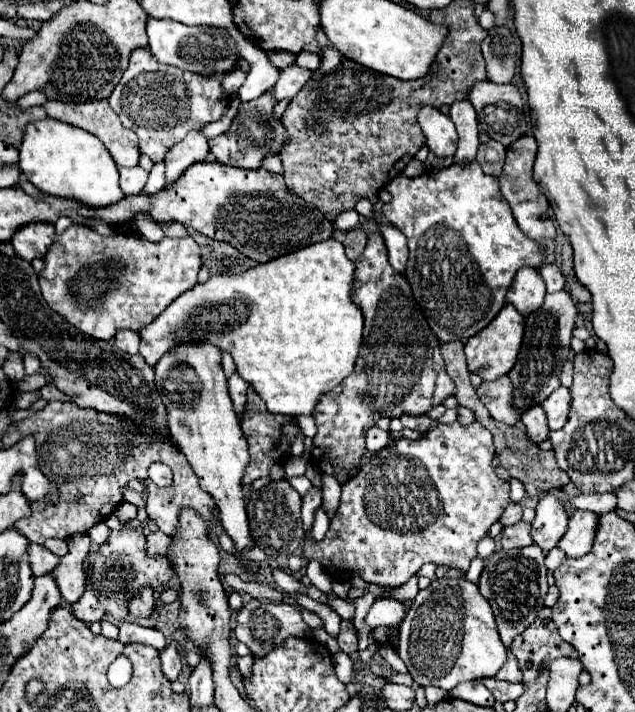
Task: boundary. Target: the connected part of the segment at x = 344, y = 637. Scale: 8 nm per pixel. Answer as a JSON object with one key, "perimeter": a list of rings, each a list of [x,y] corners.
{"perimeter":[[[341,621],[341,633],[337,637],[339,647],[343,653],[351,655],[353,651],[357,651],[357,635],[355,635],[355,627],[351,621]]]}

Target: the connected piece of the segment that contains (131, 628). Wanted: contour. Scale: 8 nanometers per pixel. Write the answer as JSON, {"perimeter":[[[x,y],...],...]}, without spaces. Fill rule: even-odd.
{"perimeter":[[[121,623],[119,625],[119,641],[121,643],[143,643],[143,645],[151,645],[157,651],[163,651],[167,647],[167,641],[163,637],[161,631],[157,629],[149,629],[149,627],[141,627],[135,623]]]}

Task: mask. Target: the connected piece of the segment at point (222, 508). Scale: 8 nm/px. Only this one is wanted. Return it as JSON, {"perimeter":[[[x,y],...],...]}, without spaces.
{"perimeter":[[[181,345],[175,351],[163,355],[159,363],[155,365],[155,383],[157,391],[167,407],[167,425],[171,431],[173,443],[181,449],[189,465],[193,467],[199,485],[203,491],[207,491],[217,507],[217,517],[225,533],[233,539],[237,551],[249,551],[255,547],[251,533],[249,533],[249,521],[247,521],[247,511],[245,511],[245,501],[243,501],[243,489],[241,489],[241,477],[245,473],[245,467],[249,463],[249,445],[243,437],[237,413],[231,405],[229,393],[227,393],[227,377],[221,367],[221,351],[215,349],[213,345]]]}

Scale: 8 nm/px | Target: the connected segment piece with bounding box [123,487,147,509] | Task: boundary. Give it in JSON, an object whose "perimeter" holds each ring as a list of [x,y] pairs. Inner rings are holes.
{"perimeter":[[[125,487],[125,489],[123,489],[123,501],[129,501],[129,503],[137,505],[139,509],[145,507],[145,499],[147,499],[147,495],[141,495],[141,493],[133,491],[131,487]]]}

